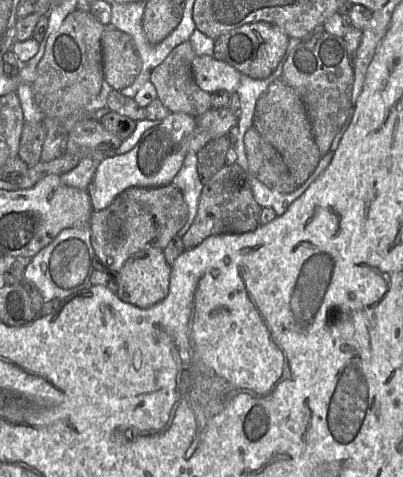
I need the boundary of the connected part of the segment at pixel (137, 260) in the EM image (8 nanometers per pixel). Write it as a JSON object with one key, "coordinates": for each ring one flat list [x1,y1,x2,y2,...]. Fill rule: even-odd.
{"coordinates":[[146,248,130,257,117,273,116,294,136,307,152,307,168,295,170,273,163,250]]}

